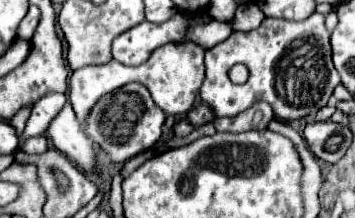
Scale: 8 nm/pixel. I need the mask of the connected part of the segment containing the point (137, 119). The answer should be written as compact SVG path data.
M129 83L109 95L105 95L99 105L93 107L93 113L85 125L85 133L109 155L115 163L125 163L131 157L149 151L161 137L165 123L165 113L153 103L151 93L145 85Z

